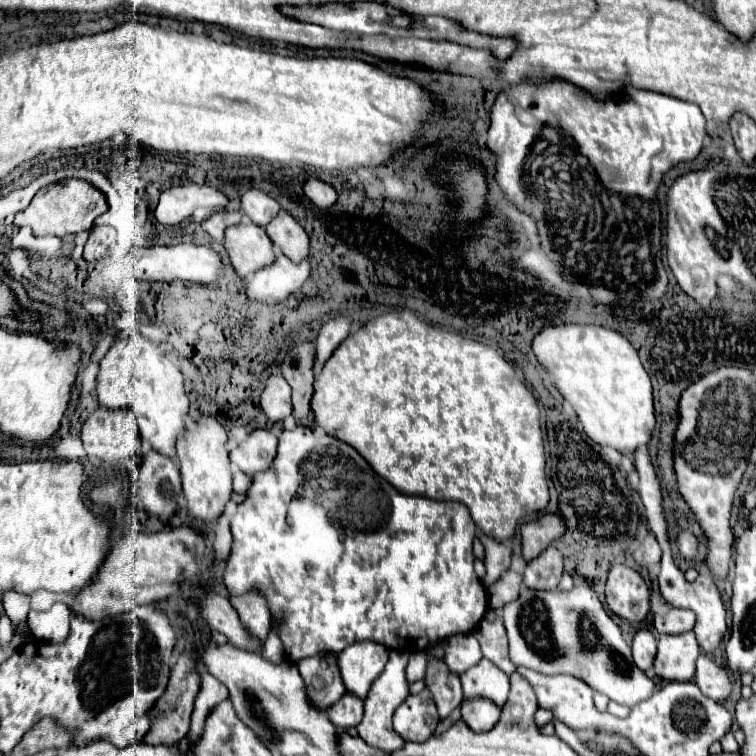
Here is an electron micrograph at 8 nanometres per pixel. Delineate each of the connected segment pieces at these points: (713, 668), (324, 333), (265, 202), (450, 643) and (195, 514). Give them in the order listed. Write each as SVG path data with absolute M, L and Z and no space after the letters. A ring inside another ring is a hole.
M699 655L697 659L695 683L703 691L703 695L715 701L725 699L731 693L731 681L727 677L727 671L715 665L707 655Z
M337 315L321 327L315 339L315 373L319 373L323 363L333 355L333 351L349 335L349 327L351 327L351 319L345 315Z
M249 189L241 197L241 207L249 215L249 219L261 227L265 227L281 209L281 205L271 195L265 195L265 191L257 189Z
M471 633L453 635L449 639L443 639L439 645L443 649L447 667L457 675L463 675L467 669L471 669L483 657L477 639Z
M203 417L195 431L185 431L185 435L177 441L177 457L183 479L183 495L187 499L187 511L197 521L217 521L227 503L231 501L231 467L229 453L225 449L227 435L223 427L215 421L215 417Z

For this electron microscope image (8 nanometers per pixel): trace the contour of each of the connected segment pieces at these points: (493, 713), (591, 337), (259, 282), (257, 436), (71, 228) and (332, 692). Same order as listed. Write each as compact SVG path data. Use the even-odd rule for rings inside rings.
M463 699L461 715L475 733L485 733L497 723L499 707L493 707L489 699Z
M561 325L543 329L533 339L533 351L539 363L553 375L555 385L561 395L573 405L583 429L591 441L597 445L613 447L623 455L633 455L639 447L647 447L655 431L655 407L653 407L653 389L647 371L643 369L635 347L617 331L599 327L599 325Z
M277 255L275 263L247 277L247 297L259 303L281 303L285 297L303 287L311 273L309 261L293 263L285 255Z
M255 429L251 435L231 451L231 463L245 475L265 471L277 451L277 437L269 429Z
M65 179L61 183L43 187L33 197L29 207L15 215L15 225L31 227L33 235L37 237L39 235L67 237L77 231L89 231L93 227L93 219L105 211L107 211L107 201L105 201L105 195L97 187L93 187L91 183L85 183L83 179Z
M315 655L297 663L309 701L315 709L329 709L345 693L335 655Z

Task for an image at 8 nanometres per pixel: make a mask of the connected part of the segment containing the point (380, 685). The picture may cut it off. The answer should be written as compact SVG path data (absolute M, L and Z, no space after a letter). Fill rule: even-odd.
M391 651L389 653L389 661L383 669L383 673L373 681L367 697L365 697L365 715L363 715L363 721L359 723L359 737L371 745L371 747L377 747L385 753L391 753L395 749L401 749L403 747L403 739L397 735L397 731L393 731L393 723L391 723L391 717L393 717L393 711L409 697L409 683L405 679L405 665L409 661L409 655L407 653L401 653L401 651Z

